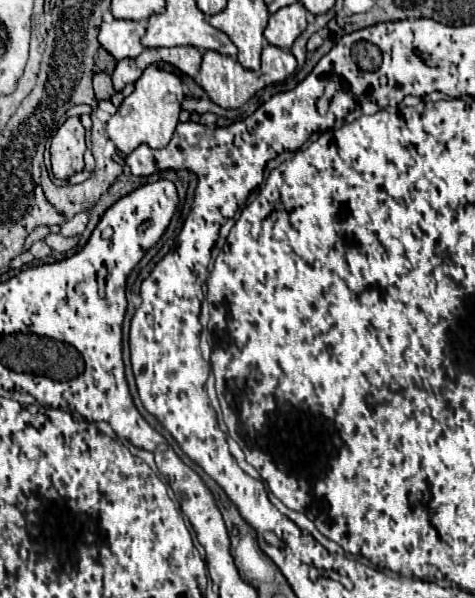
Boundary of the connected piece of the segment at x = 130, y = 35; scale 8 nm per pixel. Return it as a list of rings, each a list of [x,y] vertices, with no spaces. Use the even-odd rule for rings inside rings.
[[[116,20],[116,22],[104,22],[100,26],[98,42],[104,50],[108,50],[116,60],[124,58],[136,58],[142,54],[140,38],[144,36],[146,28],[142,22],[132,20]]]

